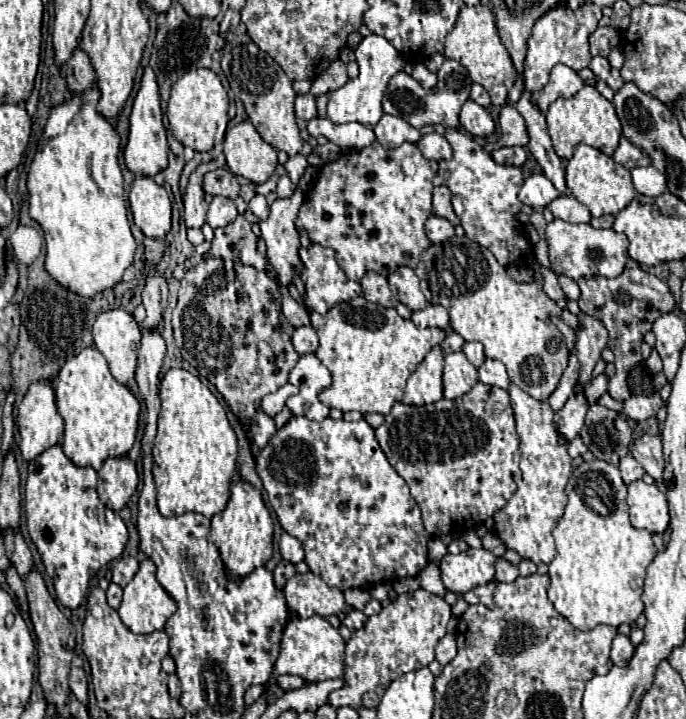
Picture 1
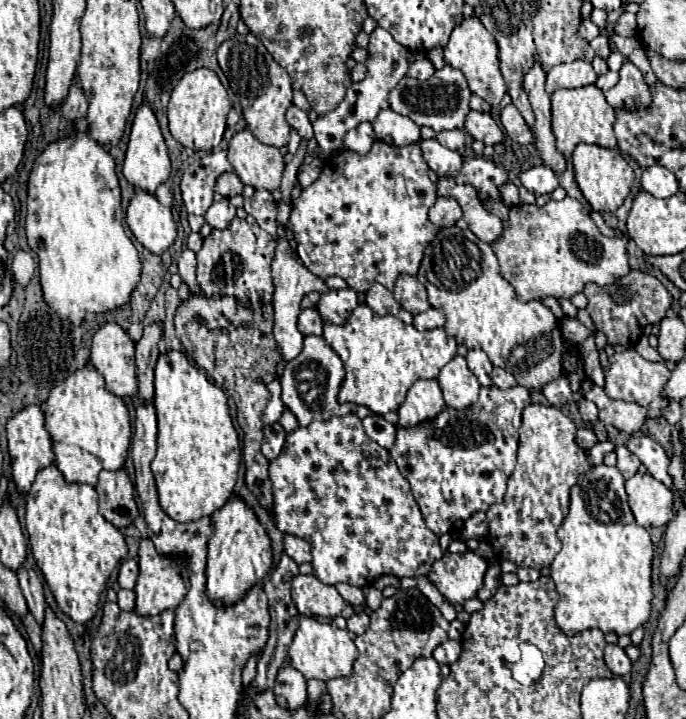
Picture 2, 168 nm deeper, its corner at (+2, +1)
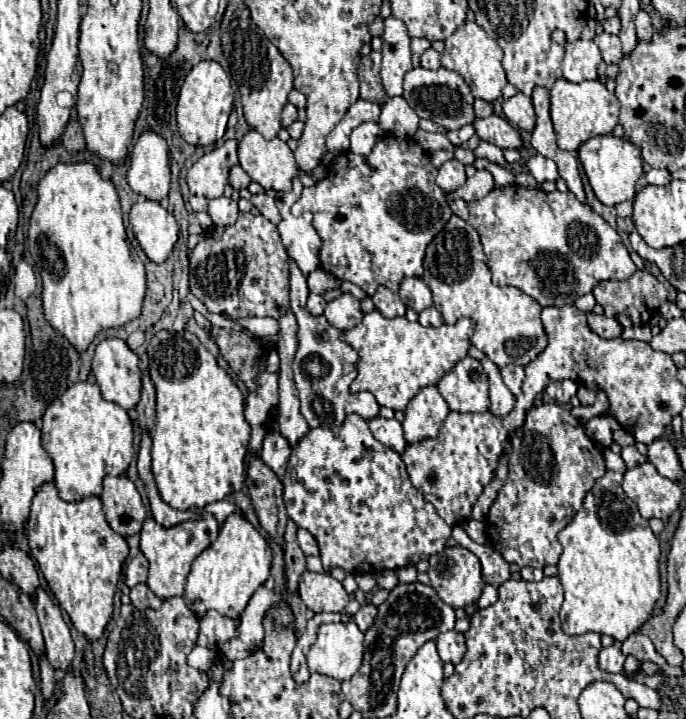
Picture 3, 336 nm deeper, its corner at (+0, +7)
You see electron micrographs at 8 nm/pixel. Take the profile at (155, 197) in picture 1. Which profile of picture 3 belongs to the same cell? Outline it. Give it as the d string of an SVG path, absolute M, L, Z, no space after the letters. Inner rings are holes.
M138 199L130 211L130 229L154 263L164 263L178 241L178 225L174 215L160 203Z

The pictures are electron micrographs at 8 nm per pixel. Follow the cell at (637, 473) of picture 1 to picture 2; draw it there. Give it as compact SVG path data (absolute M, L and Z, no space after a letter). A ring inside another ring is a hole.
M626 445L616 447L616 455L618 455L616 469L624 475L624 479L630 479L630 477L638 471L638 467L640 467L638 457L636 457L632 451L628 451L628 447L626 447Z

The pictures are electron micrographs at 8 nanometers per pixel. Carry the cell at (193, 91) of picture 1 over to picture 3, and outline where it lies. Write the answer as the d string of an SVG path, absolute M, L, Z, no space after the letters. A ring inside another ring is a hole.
M200 61L186 75L184 85L180 89L176 109L180 135L190 145L200 147L214 145L225 134L232 107L234 107L234 91L230 87L230 77L226 75L226 71L220 67L218 61Z

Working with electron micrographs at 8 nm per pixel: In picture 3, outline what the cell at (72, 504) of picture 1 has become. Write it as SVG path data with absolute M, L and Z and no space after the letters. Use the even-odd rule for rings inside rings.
M46 483L32 501L26 535L30 553L58 605L88 641L98 641L112 619L116 585L128 557L128 543L106 523L100 499L88 497L80 503L66 503L58 497L54 483Z

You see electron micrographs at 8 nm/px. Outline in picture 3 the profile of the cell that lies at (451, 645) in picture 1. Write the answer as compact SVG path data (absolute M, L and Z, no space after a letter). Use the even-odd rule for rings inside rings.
M446 631L446 633L440 633L438 639L436 639L436 645L438 645L438 653L440 653L440 659L444 663L460 663L464 653L466 653L466 643L464 643L464 635L458 633L458 631Z

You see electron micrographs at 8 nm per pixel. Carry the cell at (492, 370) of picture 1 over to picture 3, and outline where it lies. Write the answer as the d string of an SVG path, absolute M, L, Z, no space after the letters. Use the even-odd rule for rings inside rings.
M510 363L510 365L506 365L504 369L502 369L502 379L504 379L504 383L506 383L506 387L514 393L514 395L518 395L518 393L522 393L522 381L524 381L524 367L522 365L514 365L514 363Z

